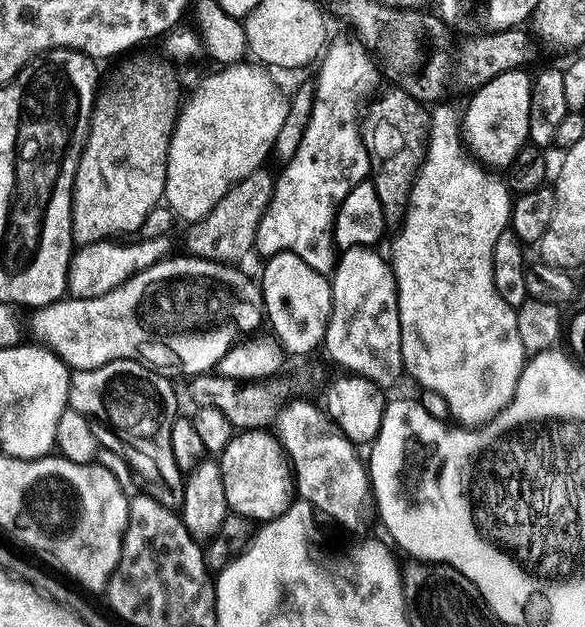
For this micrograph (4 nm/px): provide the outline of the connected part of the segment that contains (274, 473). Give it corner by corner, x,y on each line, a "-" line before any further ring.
263,429
236,432
217,461
228,510
243,519
252,517
258,523
272,521
293,504
293,469
288,454
278,436
267,432

